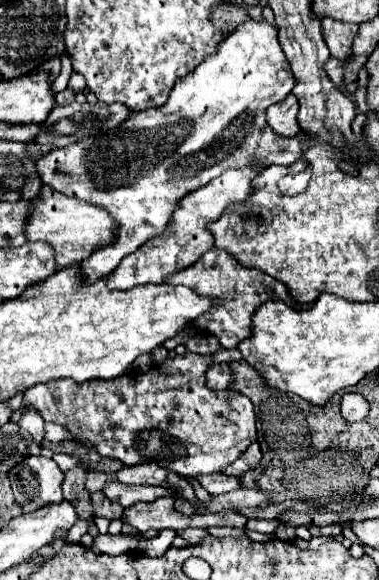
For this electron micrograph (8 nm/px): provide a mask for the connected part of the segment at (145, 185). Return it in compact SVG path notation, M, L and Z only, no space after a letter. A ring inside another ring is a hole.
M247 20L241 28L237 28L237 32L229 34L219 44L217 52L205 58L193 70L193 74L175 84L165 106L131 112L131 116L117 128L83 138L39 158L37 174L43 184L55 188L57 192L63 192L65 196L73 196L105 208L115 222L117 232L113 240L105 246L97 246L87 260L79 262L81 278L93 284L99 278L109 276L127 254L135 252L147 240L159 236L165 230L165 224L169 224L169 216L177 206L177 200L181 200L187 192L201 188L203 184L221 176L225 170L245 168L253 160L259 160L259 164L263 164L259 172L263 172L271 164L293 164L303 154L301 144L273 132L273 128L267 124L265 112L271 104L281 102L295 84L297 80L279 46L277 30L265 20Z

